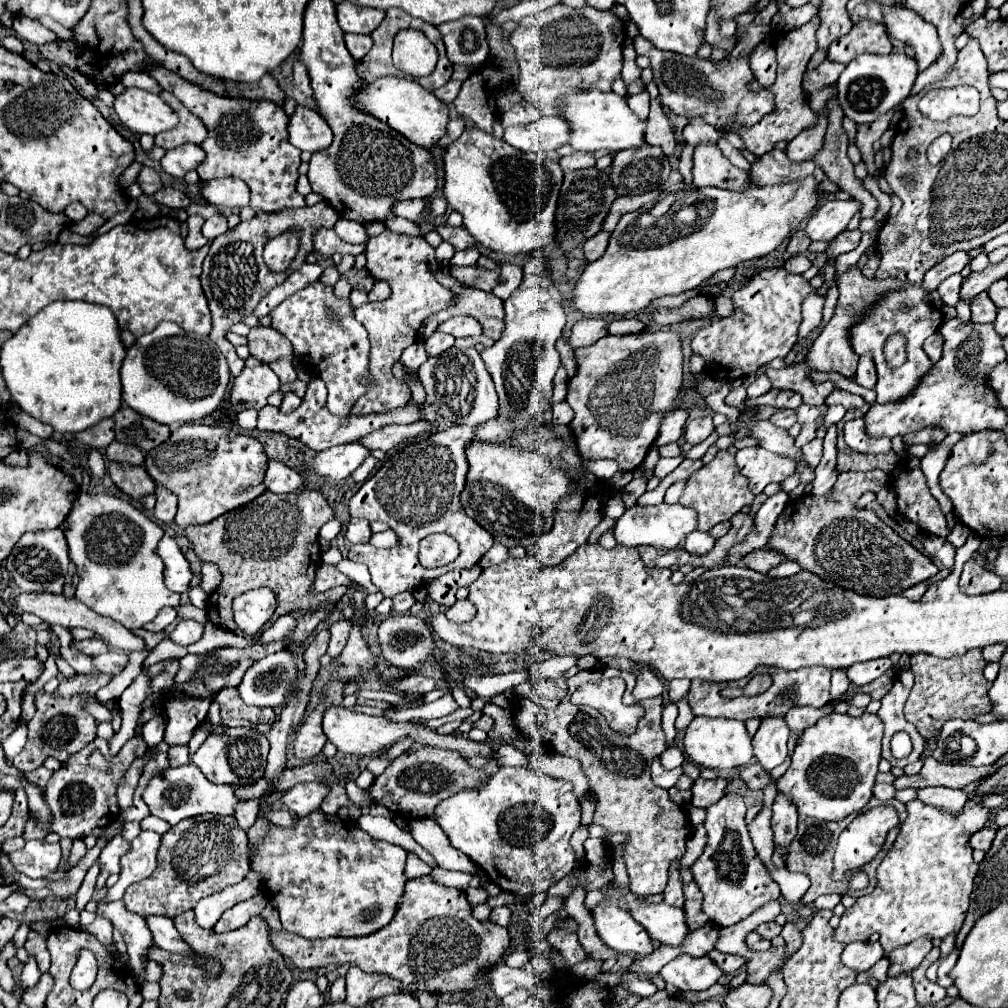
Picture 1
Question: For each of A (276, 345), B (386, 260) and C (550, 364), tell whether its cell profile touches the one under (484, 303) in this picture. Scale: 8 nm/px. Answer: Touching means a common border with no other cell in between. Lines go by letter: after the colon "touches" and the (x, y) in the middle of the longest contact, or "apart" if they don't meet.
A: apart
B: touches (440, 309)
C: touches (503, 321)

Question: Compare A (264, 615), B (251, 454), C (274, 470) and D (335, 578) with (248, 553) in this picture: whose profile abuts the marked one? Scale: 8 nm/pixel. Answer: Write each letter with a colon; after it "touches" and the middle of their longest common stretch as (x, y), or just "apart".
A: touches (248, 591)
B: touches (225, 513)
C: touches (285, 493)
D: touches (326, 590)

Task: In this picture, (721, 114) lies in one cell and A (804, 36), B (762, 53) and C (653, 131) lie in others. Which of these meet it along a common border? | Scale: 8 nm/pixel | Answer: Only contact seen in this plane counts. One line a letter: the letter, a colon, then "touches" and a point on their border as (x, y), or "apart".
A: touches (764, 115)
B: touches (748, 59)
C: touches (662, 105)

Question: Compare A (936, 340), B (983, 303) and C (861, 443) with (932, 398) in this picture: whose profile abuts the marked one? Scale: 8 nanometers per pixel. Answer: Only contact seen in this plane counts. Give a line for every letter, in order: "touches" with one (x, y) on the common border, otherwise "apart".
A: touches (942, 346)
B: touches (981, 322)
C: touches (872, 435)

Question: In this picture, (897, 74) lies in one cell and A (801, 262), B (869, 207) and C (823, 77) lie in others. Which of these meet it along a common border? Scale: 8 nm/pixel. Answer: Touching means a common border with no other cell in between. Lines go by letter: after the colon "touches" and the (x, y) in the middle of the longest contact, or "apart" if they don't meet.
A: apart
B: touches (840, 105)
C: touches (839, 74)

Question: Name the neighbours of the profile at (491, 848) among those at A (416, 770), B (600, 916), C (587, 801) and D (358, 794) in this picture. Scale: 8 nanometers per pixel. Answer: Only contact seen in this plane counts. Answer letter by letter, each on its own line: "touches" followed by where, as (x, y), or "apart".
A: touches (460, 791)
B: apart
C: touches (580, 812)
D: apart

